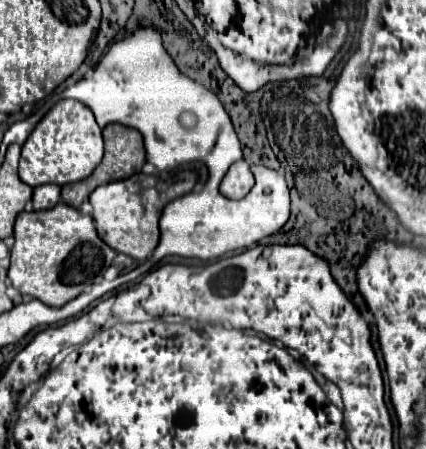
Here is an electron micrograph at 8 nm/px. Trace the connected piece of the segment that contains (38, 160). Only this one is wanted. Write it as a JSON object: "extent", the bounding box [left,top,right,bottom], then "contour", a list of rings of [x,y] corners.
{"extent":[19,100,103,188],"contour":[[[59,100],[35,126],[21,150],[19,178],[31,188],[41,184],[71,184],[85,180],[103,158],[101,128],[93,112],[77,100]]]}

